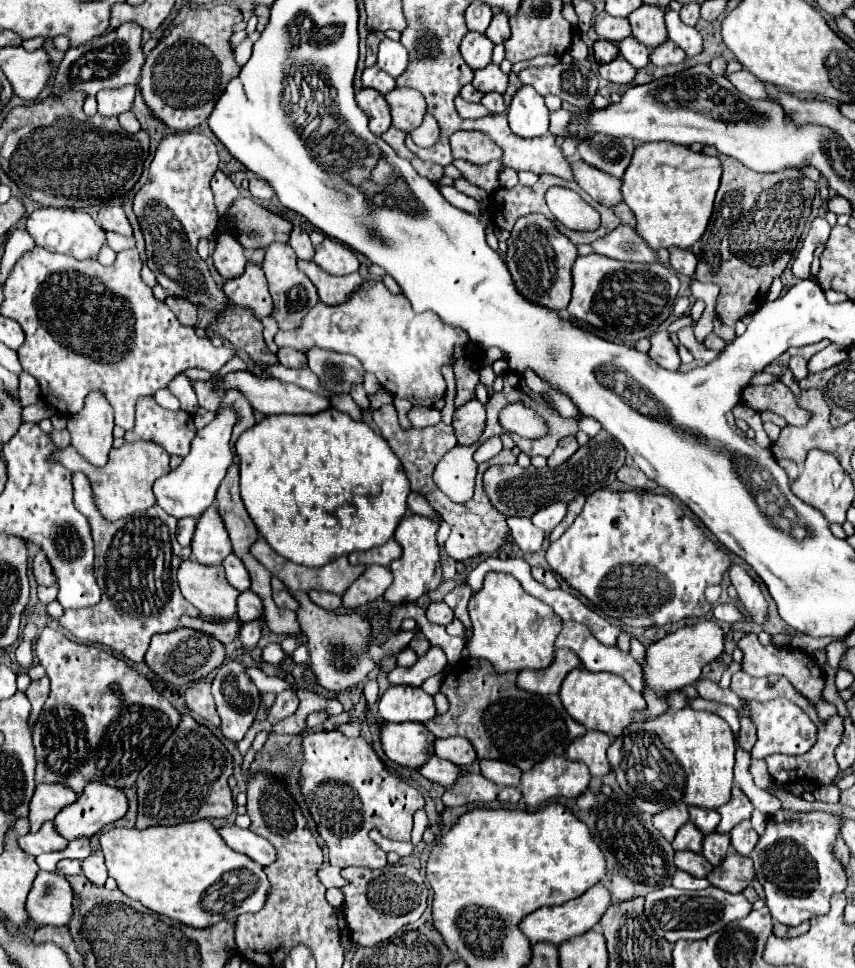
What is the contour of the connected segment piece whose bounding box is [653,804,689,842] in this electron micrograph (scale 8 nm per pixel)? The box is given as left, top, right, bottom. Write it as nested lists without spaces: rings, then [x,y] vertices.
[[[677,804],[675,808],[667,808],[653,816],[653,826],[671,842],[677,834],[677,830],[689,820],[689,812],[685,804]]]

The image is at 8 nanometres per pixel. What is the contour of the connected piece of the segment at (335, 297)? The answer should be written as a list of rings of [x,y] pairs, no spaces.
[[[299,260],[297,266],[313,282],[313,286],[317,288],[319,300],[323,304],[327,304],[327,306],[343,304],[345,300],[349,300],[349,296],[363,282],[363,278],[359,276],[359,272],[347,274],[347,276],[327,276],[327,272],[323,272],[315,262],[303,262],[303,260]]]

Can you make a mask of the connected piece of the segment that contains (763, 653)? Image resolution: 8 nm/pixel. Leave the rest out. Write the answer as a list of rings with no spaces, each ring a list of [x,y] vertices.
[[[745,634],[741,640],[739,640],[739,648],[743,650],[745,658],[741,662],[741,670],[747,672],[749,676],[771,676],[773,672],[779,674],[779,676],[785,676],[801,696],[805,696],[811,704],[817,704],[819,700],[823,700],[823,688],[825,688],[825,678],[823,678],[823,670],[819,668],[819,664],[809,658],[807,654],[803,654],[801,650],[797,648],[787,648],[787,650],[779,650],[775,648],[773,644],[769,646],[763,646],[759,640],[757,640],[757,634]]]

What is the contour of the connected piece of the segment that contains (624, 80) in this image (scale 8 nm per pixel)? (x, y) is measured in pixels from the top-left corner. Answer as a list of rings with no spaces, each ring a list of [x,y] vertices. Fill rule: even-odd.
[[[621,56],[599,66],[599,76],[615,84],[629,84],[635,78],[635,74],[637,70],[631,64],[627,64],[627,60],[623,60]]]

